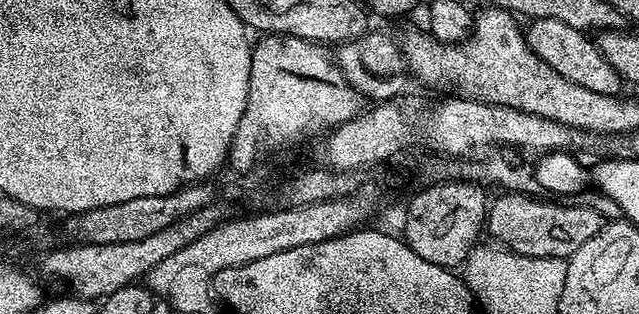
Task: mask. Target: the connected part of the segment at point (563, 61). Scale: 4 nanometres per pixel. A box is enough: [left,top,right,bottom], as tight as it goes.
[526,17,621,96]

